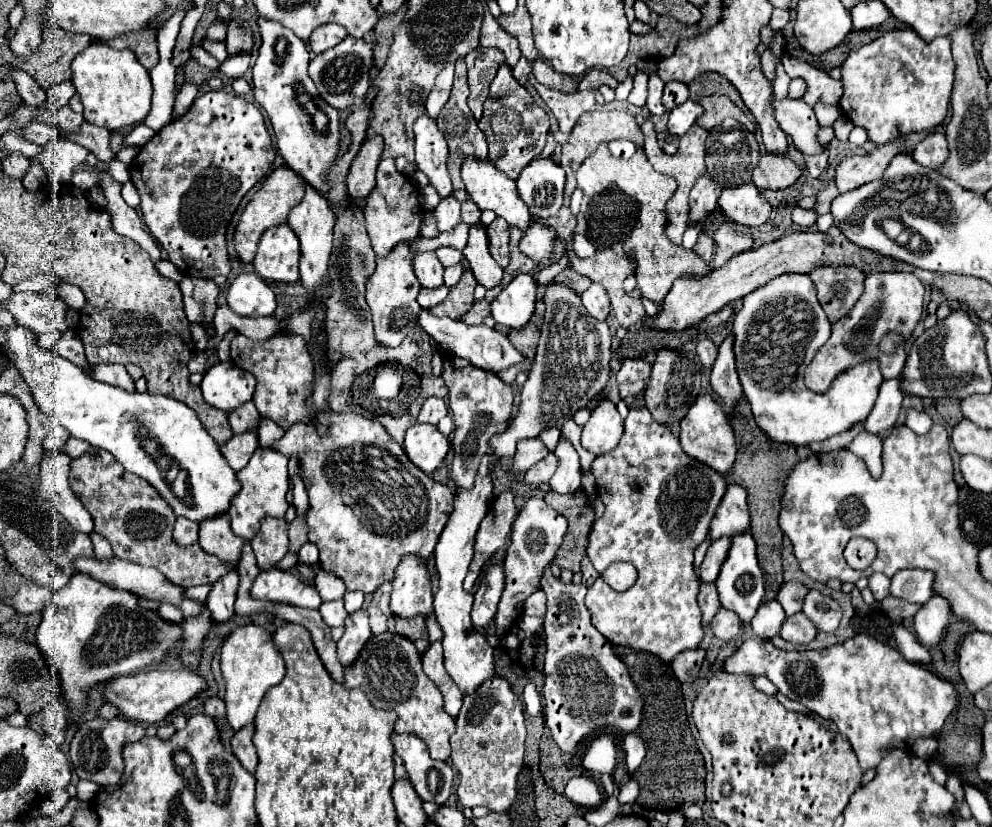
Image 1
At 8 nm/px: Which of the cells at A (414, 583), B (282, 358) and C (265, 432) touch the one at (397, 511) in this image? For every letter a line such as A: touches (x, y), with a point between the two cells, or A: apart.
A: touches (402, 560)
B: touches (297, 421)
C: touches (277, 439)

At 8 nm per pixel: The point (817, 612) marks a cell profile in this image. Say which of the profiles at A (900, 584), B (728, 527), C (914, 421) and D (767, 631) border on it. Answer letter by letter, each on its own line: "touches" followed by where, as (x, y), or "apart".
A: apart
B: apart
C: apart
D: apart

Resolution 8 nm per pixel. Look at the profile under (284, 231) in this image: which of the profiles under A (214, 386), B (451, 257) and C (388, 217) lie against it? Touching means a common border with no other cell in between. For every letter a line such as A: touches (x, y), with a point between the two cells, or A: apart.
A: apart
B: apart
C: apart

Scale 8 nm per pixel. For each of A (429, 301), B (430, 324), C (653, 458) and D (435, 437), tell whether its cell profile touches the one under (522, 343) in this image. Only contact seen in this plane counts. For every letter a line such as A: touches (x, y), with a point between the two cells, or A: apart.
A: apart
B: touches (515, 347)
C: apart
D: apart

